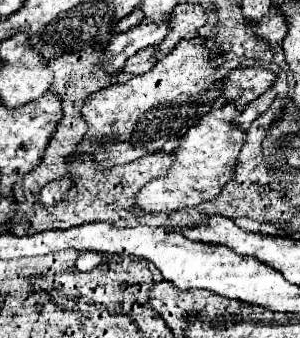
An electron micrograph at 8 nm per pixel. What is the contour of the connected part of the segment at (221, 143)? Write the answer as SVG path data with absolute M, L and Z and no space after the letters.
M227 104L219 110L211 110L207 118L195 122L195 126L191 126L191 130L183 134L179 144L173 148L173 168L167 170L167 174L147 182L139 190L135 206L143 212L171 212L185 206L197 206L203 200L213 200L215 194L221 192L223 184L229 182L237 154L245 140L245 132L231 126L231 120L235 120L237 114L239 108Z

